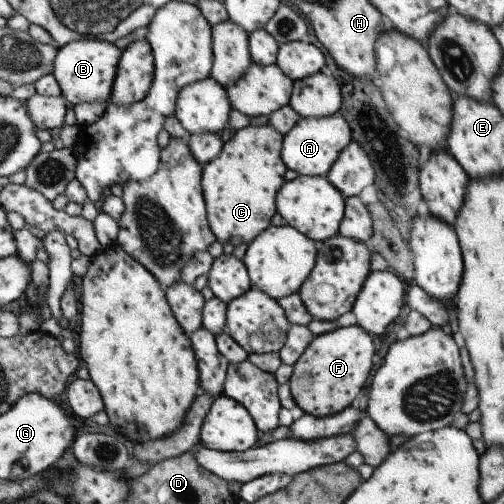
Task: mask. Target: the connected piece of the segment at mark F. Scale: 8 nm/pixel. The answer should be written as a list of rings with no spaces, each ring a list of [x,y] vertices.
[[[357,325],[315,337],[293,365],[289,385],[296,405],[305,414],[317,418],[339,414],[349,408],[352,400],[365,388],[374,354],[374,340]]]

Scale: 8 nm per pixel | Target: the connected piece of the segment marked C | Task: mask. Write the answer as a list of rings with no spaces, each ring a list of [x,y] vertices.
[[[246,126],[223,145],[220,155],[202,170],[202,194],[206,218],[216,241],[233,246],[249,244],[268,226],[277,213],[276,198],[285,184],[287,168],[281,158],[283,135],[267,126]]]

